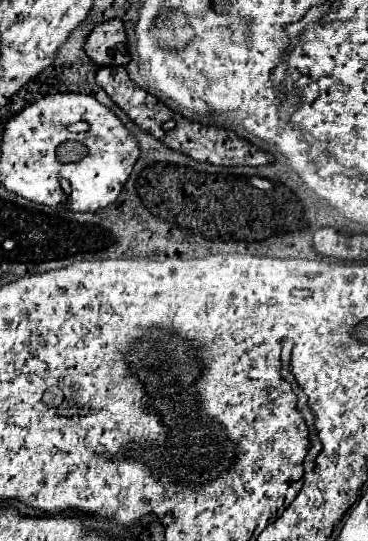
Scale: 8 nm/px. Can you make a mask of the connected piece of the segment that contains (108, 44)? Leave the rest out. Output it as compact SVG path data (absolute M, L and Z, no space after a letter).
M111 19L107 23L97 25L91 35L87 37L85 51L99 67L111 67L111 65L127 65L129 59L121 53L121 49L127 45L127 35L121 19Z

